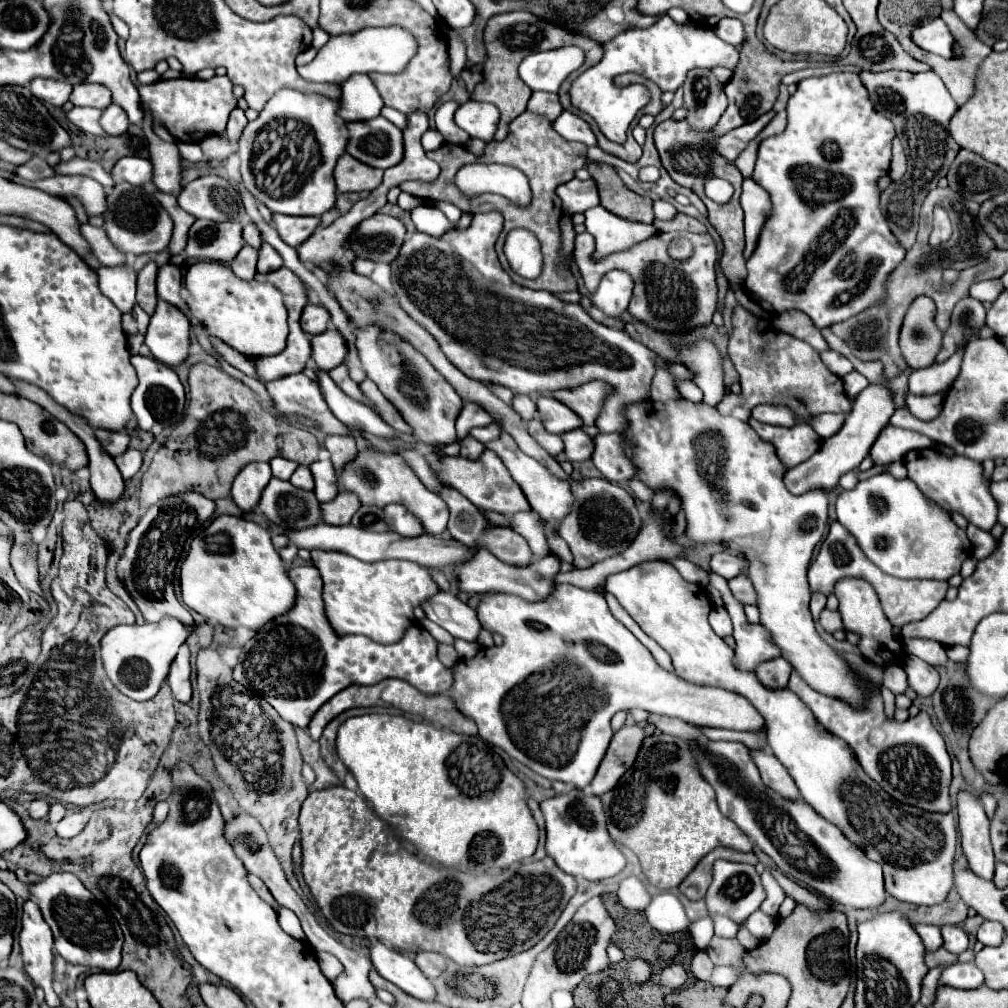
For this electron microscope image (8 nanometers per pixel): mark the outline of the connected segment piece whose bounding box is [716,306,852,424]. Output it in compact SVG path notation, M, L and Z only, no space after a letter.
M742 306L734 310L732 324L734 330L728 342L728 358L740 376L742 392L724 396L724 400L716 406L722 414L746 422L752 408L758 404L784 404L792 408L800 422L808 424L814 416L824 412L848 414L852 410L852 402L844 392L842 380L824 366L818 352L810 344L784 332L754 330L756 316Z

